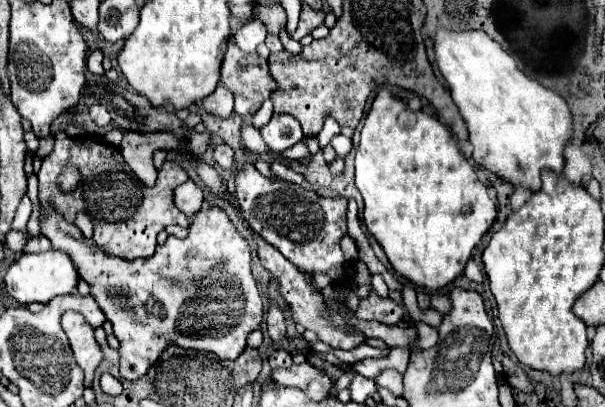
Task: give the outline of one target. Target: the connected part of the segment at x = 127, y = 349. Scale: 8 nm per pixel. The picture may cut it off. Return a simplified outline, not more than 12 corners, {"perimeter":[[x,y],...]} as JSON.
{"perimeter":[[48,203],[120,341],[120,377],[170,343],[238,359],[264,311],[248,241],[204,205],[152,257],[106,255]]}

